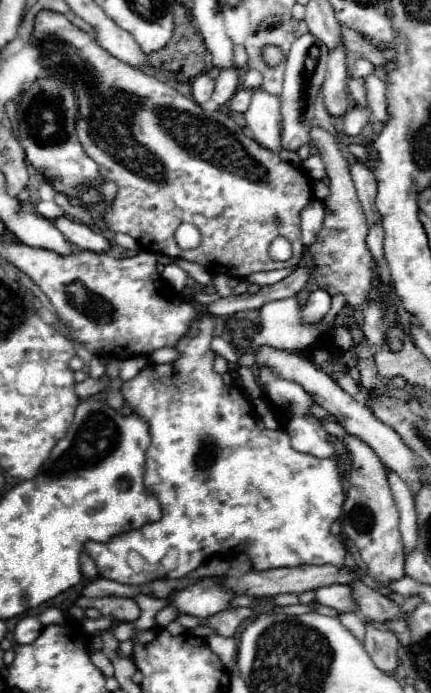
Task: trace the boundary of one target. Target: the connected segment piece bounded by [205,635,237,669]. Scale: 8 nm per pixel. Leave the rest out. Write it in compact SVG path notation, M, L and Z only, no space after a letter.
M209 635L205 637L209 641L209 647L213 653L219 655L219 659L225 663L227 669L233 669L235 667L235 653L237 653L237 647L235 647L235 639L231 637L221 637L221 635Z

